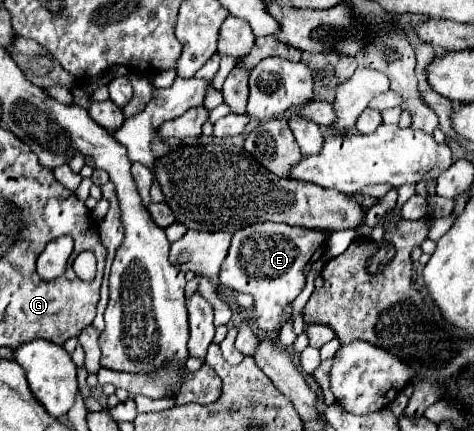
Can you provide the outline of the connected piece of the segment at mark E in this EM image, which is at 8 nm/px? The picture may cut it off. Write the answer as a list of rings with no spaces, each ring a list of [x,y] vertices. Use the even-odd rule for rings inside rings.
[[[256,223],[254,227],[244,227],[232,235],[232,245],[226,261],[220,267],[220,281],[226,287],[234,287],[238,293],[250,293],[254,297],[254,321],[260,331],[278,331],[282,327],[284,309],[300,295],[306,285],[306,277],[312,263],[320,257],[326,239],[322,231],[306,227],[290,227],[284,223]]]

